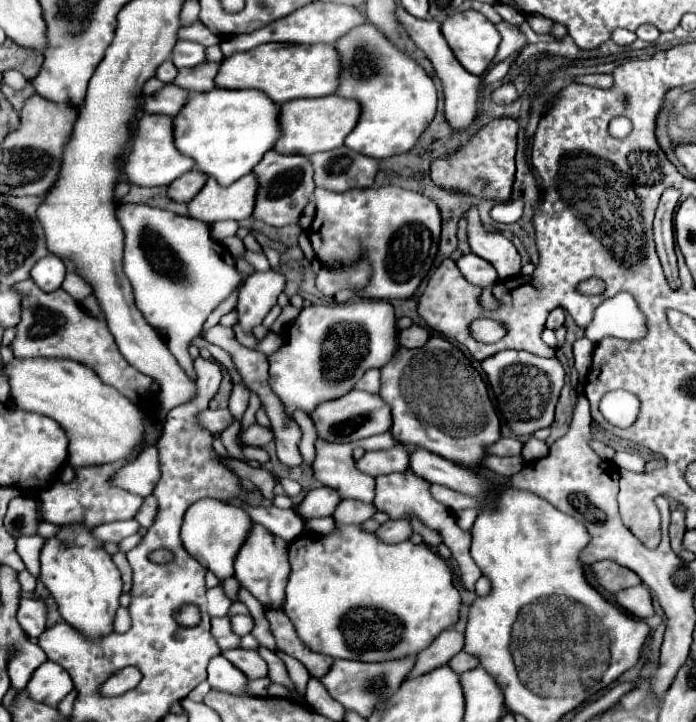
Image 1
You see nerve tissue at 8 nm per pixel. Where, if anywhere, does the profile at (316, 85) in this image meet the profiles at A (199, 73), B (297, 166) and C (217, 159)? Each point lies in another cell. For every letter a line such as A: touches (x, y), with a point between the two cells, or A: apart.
A: touches (217, 74)
B: apart
C: touches (252, 88)

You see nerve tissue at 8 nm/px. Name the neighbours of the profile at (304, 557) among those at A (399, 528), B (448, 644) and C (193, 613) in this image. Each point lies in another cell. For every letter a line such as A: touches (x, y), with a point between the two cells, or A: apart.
A: touches (387, 542)
B: touches (435, 638)
C: apart

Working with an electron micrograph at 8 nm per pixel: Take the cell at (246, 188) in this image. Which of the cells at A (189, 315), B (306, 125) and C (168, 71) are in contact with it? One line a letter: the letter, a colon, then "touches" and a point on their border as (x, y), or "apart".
A: touches (200, 220)
B: apart
C: apart

